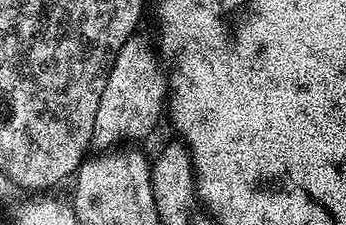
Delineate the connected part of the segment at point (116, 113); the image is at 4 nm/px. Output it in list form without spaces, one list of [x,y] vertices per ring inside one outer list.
[[[132,36],[117,52],[117,60],[109,72],[109,80],[105,84],[105,92],[101,92],[101,104],[97,104],[97,120],[95,131],[91,137],[92,143],[99,148],[115,148],[120,144],[127,144],[130,138],[143,138],[159,122],[159,117],[164,117],[165,103],[169,98],[169,82],[165,77],[165,70],[159,67],[151,46],[140,36]]]

